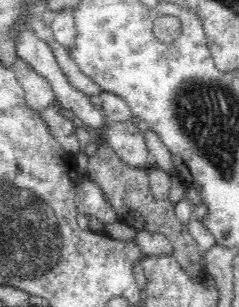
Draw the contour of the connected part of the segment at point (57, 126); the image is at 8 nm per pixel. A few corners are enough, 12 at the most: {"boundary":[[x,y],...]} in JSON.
{"boundary":[[53,101],[41,111],[51,135],[69,153],[80,151],[73,122]]}

